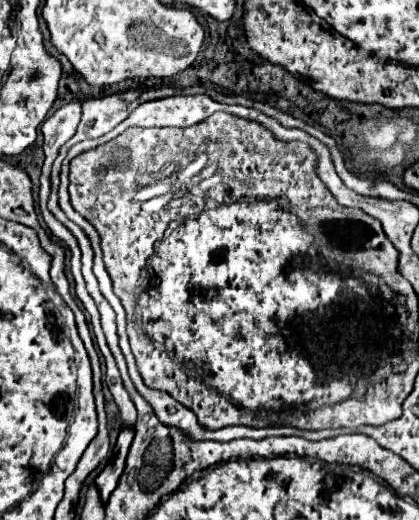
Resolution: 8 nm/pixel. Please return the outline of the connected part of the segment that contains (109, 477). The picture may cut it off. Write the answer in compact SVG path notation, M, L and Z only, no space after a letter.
M124 428L118 436L118 442L116 442L116 448L114 448L114 456L110 458L108 466L98 474L96 478L96 486L98 486L98 492L100 492L100 500L102 504L108 502L112 490L116 488L118 484L118 478L124 470L124 462L126 462L126 454L128 454L128 448L132 444L132 438L134 438L134 430L128 430Z

